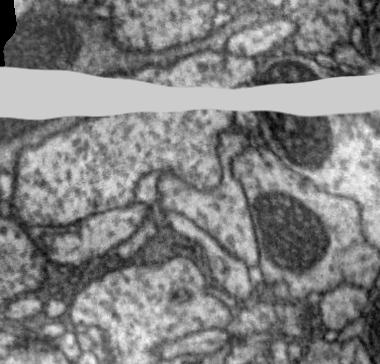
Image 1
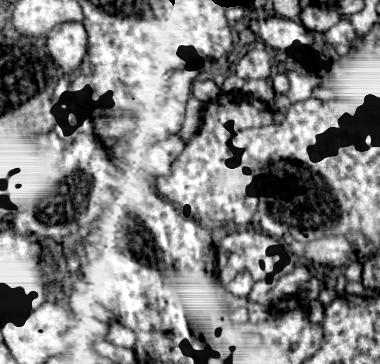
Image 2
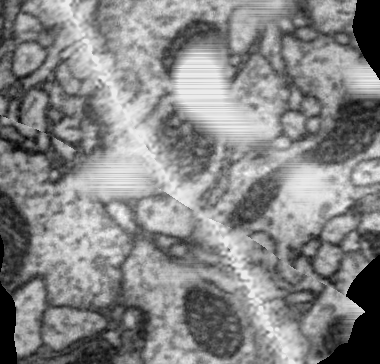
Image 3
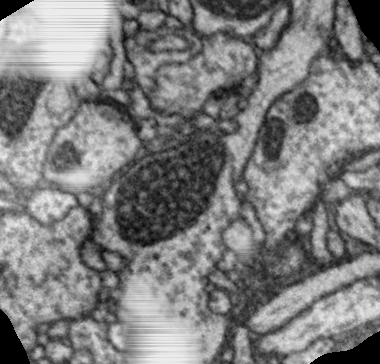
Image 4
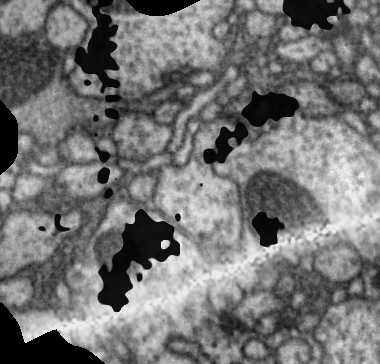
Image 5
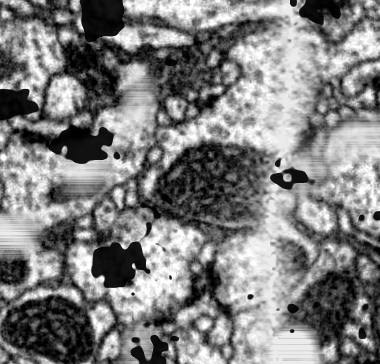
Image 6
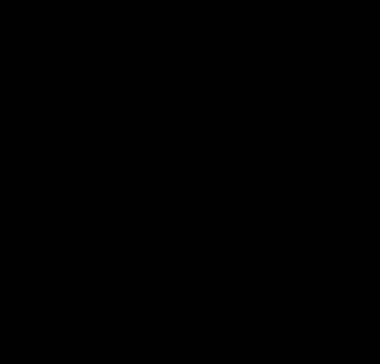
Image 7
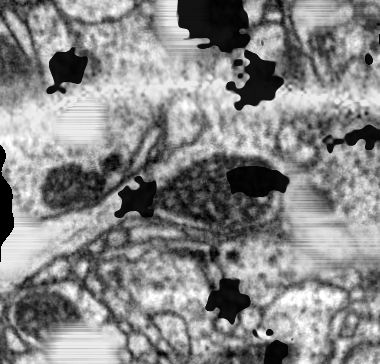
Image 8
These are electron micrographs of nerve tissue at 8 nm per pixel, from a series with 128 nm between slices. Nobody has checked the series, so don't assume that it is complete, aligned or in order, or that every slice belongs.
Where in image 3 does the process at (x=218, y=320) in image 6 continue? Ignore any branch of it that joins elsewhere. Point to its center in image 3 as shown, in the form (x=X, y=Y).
(x=310, y=105)

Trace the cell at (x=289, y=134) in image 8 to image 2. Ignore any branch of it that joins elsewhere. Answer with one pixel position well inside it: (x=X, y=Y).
(x=261, y=89)

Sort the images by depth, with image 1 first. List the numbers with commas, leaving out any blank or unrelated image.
1, 5, 2, 3, 8, 4, 6

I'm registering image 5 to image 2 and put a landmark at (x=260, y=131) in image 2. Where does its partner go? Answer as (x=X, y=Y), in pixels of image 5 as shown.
(x=249, y=145)

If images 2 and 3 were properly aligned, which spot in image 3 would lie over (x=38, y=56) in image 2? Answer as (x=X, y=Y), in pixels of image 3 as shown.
(x=72, y=349)

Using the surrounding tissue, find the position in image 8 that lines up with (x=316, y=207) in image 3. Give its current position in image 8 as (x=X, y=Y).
(x=156, y=328)

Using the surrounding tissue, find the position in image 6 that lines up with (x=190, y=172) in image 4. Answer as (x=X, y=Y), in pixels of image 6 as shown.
(x=185, y=200)

